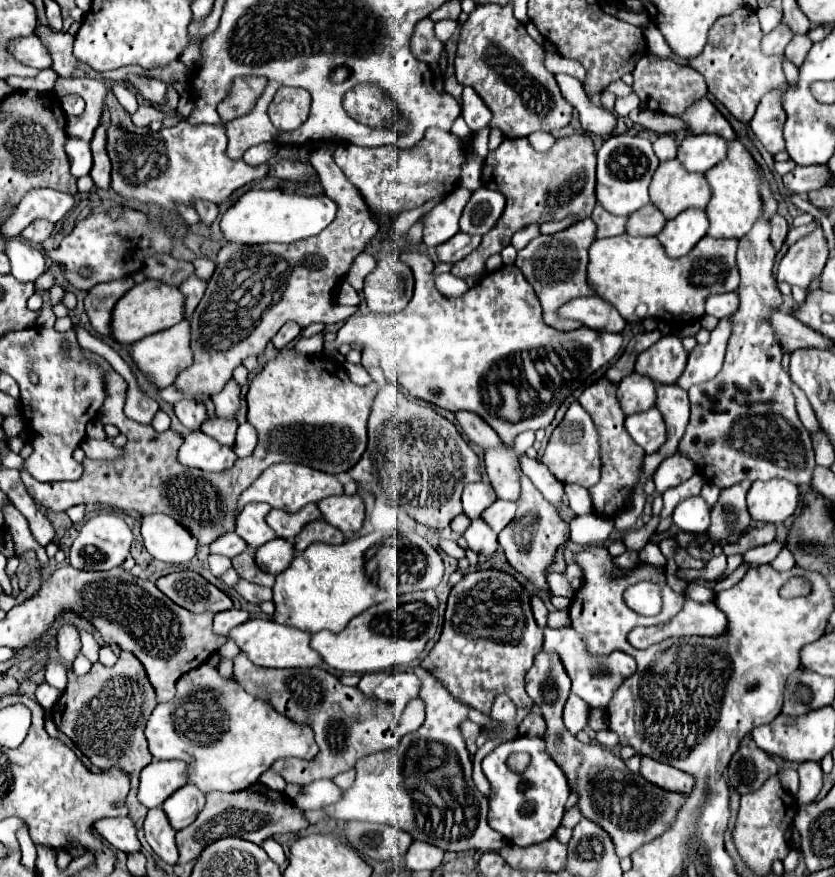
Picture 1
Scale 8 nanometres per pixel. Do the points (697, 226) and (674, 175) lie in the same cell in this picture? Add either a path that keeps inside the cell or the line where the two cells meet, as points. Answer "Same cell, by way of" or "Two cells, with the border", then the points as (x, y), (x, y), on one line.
Two cells, with the border (668, 221), (672, 220), (673, 218), (676, 218), (680, 213), (683, 213), (685, 210), (688, 210), (689, 208), (704, 209)

